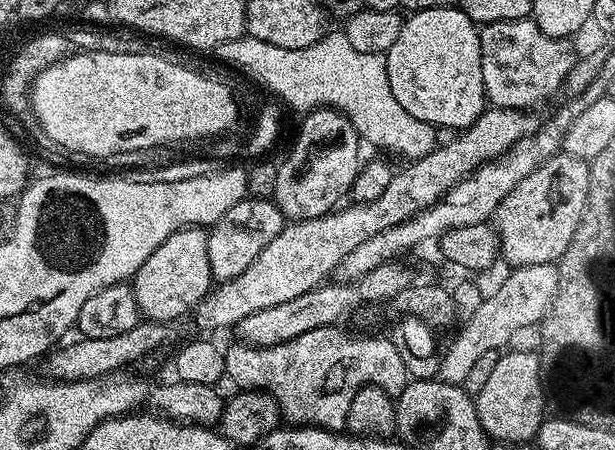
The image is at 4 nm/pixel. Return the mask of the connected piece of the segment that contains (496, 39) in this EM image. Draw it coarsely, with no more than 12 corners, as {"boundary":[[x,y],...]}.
{"boundary":[[533,17],[478,31],[486,100],[538,108],[566,85],[571,43]]}

